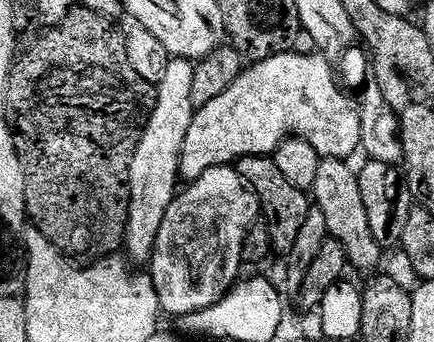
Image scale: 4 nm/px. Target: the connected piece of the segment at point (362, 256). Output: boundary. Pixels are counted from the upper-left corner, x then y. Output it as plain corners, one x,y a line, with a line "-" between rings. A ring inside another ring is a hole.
325,160
319,168
319,176
315,176
315,184
311,191
312,201
326,216
328,237
345,245
345,254
349,257
349,266
357,270
376,271
381,262
383,248
371,236
371,223
367,221
367,208
363,208
363,195
359,193
357,170
349,167
345,160

